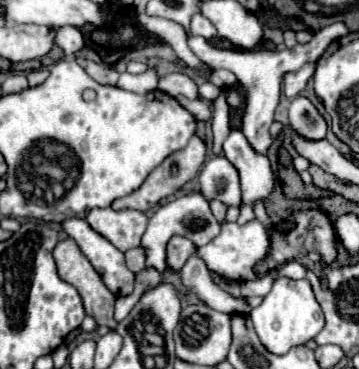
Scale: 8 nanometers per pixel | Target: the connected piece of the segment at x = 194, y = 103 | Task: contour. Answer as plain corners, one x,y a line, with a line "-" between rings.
176,96
176,100
182,104
182,106
190,106
188,110
192,112
192,116
196,118
196,120
208,120
210,118
210,104
206,102
206,100
190,100
190,98
186,98
186,96

